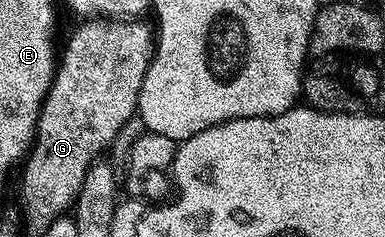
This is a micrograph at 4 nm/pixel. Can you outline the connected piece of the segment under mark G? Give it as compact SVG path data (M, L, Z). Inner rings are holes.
M87 19L76 27L67 43L67 50L62 50L61 60L58 62L55 70L55 77L51 81L51 89L47 93L46 99L43 100L43 109L39 112L39 124L35 126L35 140L32 141L30 150L22 162L23 178L17 181L17 189L35 189L35 193L51 193L51 189L63 189L63 207L70 210L74 206L77 195L81 191L81 183L85 183L85 175L94 161L100 160L101 155L106 149L110 150L115 144L117 135L121 127L125 127L127 120L136 116L139 108L139 90L145 83L145 75L151 66L151 58L155 55L156 34L152 26L146 25L143 19Z

